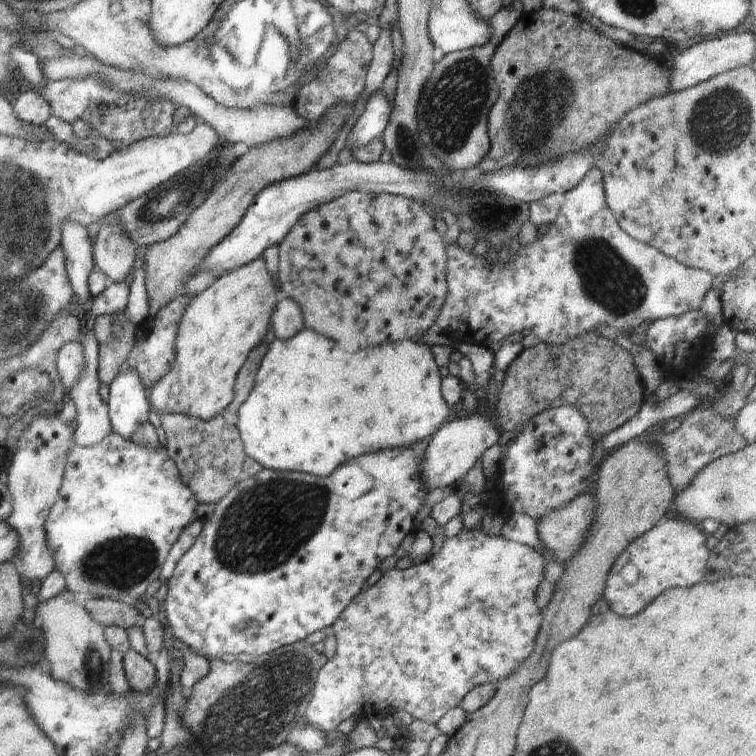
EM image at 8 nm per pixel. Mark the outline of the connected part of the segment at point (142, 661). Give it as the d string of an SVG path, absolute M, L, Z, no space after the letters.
M135 648L123 653L123 668L126 680L135 692L146 692L157 680L156 669L151 659Z

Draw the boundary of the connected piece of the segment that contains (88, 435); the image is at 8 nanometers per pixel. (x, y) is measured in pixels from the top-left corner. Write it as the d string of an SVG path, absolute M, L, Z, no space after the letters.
M84 329L81 345L84 350L84 360L86 360L86 366L84 366L84 370L86 370L86 372L78 378L76 388L72 388L69 392L70 398L72 402L74 402L74 406L76 406L76 419L78 420L78 426L76 426L73 438L76 445L91 447L96 446L100 440L104 440L104 438L106 438L112 430L107 403L102 401L102 398L98 393L100 386L99 378L97 377L97 368L99 366L99 348L93 330L89 329L87 332Z

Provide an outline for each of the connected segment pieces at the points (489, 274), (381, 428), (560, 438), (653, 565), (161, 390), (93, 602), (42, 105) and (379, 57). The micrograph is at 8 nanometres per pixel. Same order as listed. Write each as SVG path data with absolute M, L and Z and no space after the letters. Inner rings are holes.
M598 165L588 170L582 182L580 182L576 188L572 188L572 190L568 190L568 192L564 194L565 202L560 207L558 218L556 222L552 223L552 226L548 227L546 234L537 235L536 240L534 240L532 244L528 244L528 246L521 246L518 254L512 255L511 251L509 251L508 256L510 257L510 261L504 265L500 265L499 263L488 264L488 262L484 260L486 253L483 250L474 250L473 253L470 253L460 248L456 243L446 245L446 282L448 294L446 294L444 306L440 309L440 316L435 322L440 326L440 330L446 332L450 339L473 345L485 345L493 350L504 342L506 336L521 333L533 333L542 343L560 345L570 342L570 340L576 338L578 334L584 334L584 332L588 332L588 330L598 331L598 328L602 328L602 326L618 328L618 330L623 333L629 334L634 330L643 330L648 324L660 318L680 316L680 314L684 314L686 311L699 309L708 290L714 288L713 286L716 282L715 277L706 270L690 268L690 266L678 262L675 258L666 256L666 254L658 252L658 250L654 250L653 246L646 246L646 243L636 242L634 238L626 236L626 232L620 228L620 225L616 222L612 214L612 210L610 210L608 204L606 204L603 184L602 172Z
M304 328L298 334L282 340L271 339L274 344L266 352L256 374L256 381L248 398L237 410L237 427L245 453L260 466L279 471L294 471L325 477L334 468L344 464L344 456L356 458L360 454L380 452L388 448L408 448L414 442L429 439L440 425L448 420L450 407L442 398L441 376L431 347L418 339L404 339L380 346L366 347L358 354L344 354L338 358L337 343ZM344 388L346 388L346 416L344 420ZM362 418L380 420L362 420Z
M575 406L543 410L524 424L524 429L508 447L500 466L500 498L510 500L511 512L522 512L539 521L550 510L568 506L576 496L593 488L594 453L588 420Z
M663 518L646 534L641 534L634 542L631 542L630 546L618 556L608 573L608 578L606 578L606 590L604 590L603 597L608 601L610 608L620 616L638 614L642 608L646 608L654 598L659 597L665 590L686 588L704 582L710 556L708 551L706 535L701 526L684 520Z
M262 257L225 273L206 290L194 295L178 322L178 334L174 342L176 358L172 368L168 370L168 374L164 374L164 378L160 378L160 382L156 382L156 386L147 390L151 410L158 415L176 413L194 416L200 420L210 420L216 418L216 414L223 414L232 404L236 377L246 357L252 348L258 346L271 333L271 318L279 295L281 293L276 290L276 282Z
M85 598L84 604L90 616L104 627L115 626L128 630L132 626L143 624L144 617L132 605L123 601L107 598Z
M24 87L12 99L12 108L21 121L41 125L48 120L51 108L48 102L34 88Z
M390 28L381 30L379 38L373 44L373 57L366 73L362 97L367 97L382 89L384 80L388 78L394 66L394 52Z

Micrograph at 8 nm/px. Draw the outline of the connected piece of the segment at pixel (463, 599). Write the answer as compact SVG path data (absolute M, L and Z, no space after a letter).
M482 528L475 530L461 530L454 538L448 538L443 542L438 554L430 556L422 564L411 564L410 568L405 570L392 568L386 570L380 576L374 585L352 598L352 602L340 613L338 620L330 627L333 634L336 635L336 654L334 658L326 661L326 664L320 668L314 688L312 689L312 698L305 711L305 724L314 728L321 734L330 734L334 732L342 720L346 718L374 716L395 713L396 711L406 710L415 720L422 720L428 724L436 725L437 722L452 708L457 707L462 699L472 688L481 684L497 683L500 680L508 678L510 674L516 674L524 660L532 654L536 646L536 637L538 636L540 626L542 626L541 610L536 604L536 588L542 578L544 578L544 565L546 559L539 553L526 546L525 544L508 540L504 535L488 536L484 534Z

